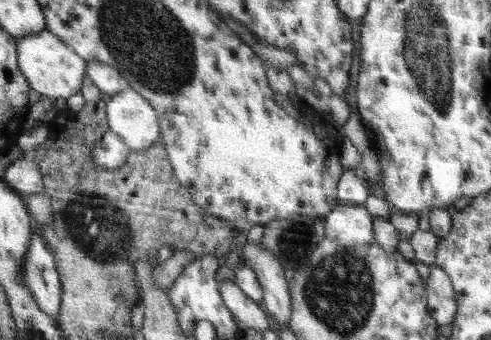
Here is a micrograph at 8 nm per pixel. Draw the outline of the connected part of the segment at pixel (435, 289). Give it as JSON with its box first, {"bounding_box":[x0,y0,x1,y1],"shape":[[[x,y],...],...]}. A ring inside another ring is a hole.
{"bounding_box":[426,264,457,324],"shape":[[[433,264],[430,266],[426,287],[428,288],[428,308],[431,315],[437,319],[437,324],[453,323],[457,312],[457,301],[451,277],[444,269]]]}

